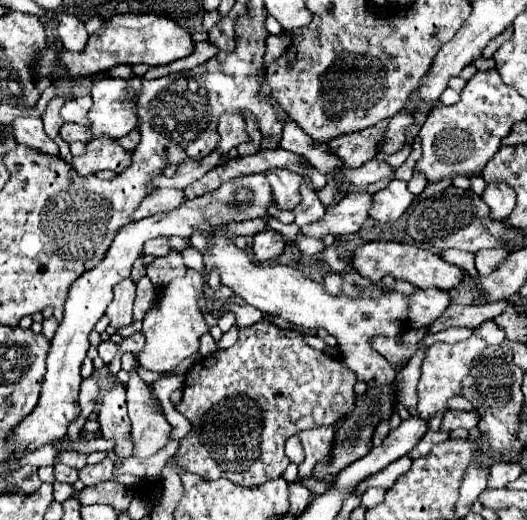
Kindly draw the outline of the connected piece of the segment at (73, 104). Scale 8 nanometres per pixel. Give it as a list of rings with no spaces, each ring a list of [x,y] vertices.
[[[87,95],[87,97],[77,97],[77,99],[73,99],[73,101],[69,101],[69,103],[63,105],[63,109],[61,109],[61,117],[63,117],[63,121],[79,123],[79,125],[89,127],[87,113],[89,113],[91,105],[93,105],[93,101],[91,101],[89,95]]]

